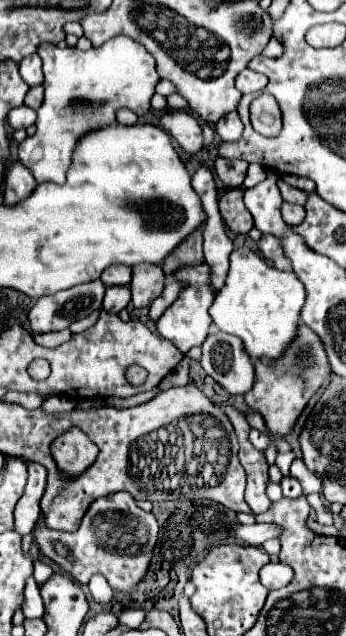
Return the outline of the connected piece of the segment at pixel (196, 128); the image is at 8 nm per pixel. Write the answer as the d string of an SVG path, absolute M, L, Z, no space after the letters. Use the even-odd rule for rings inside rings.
M165 111L159 123L187 153L197 153L203 149L203 129L189 111Z

